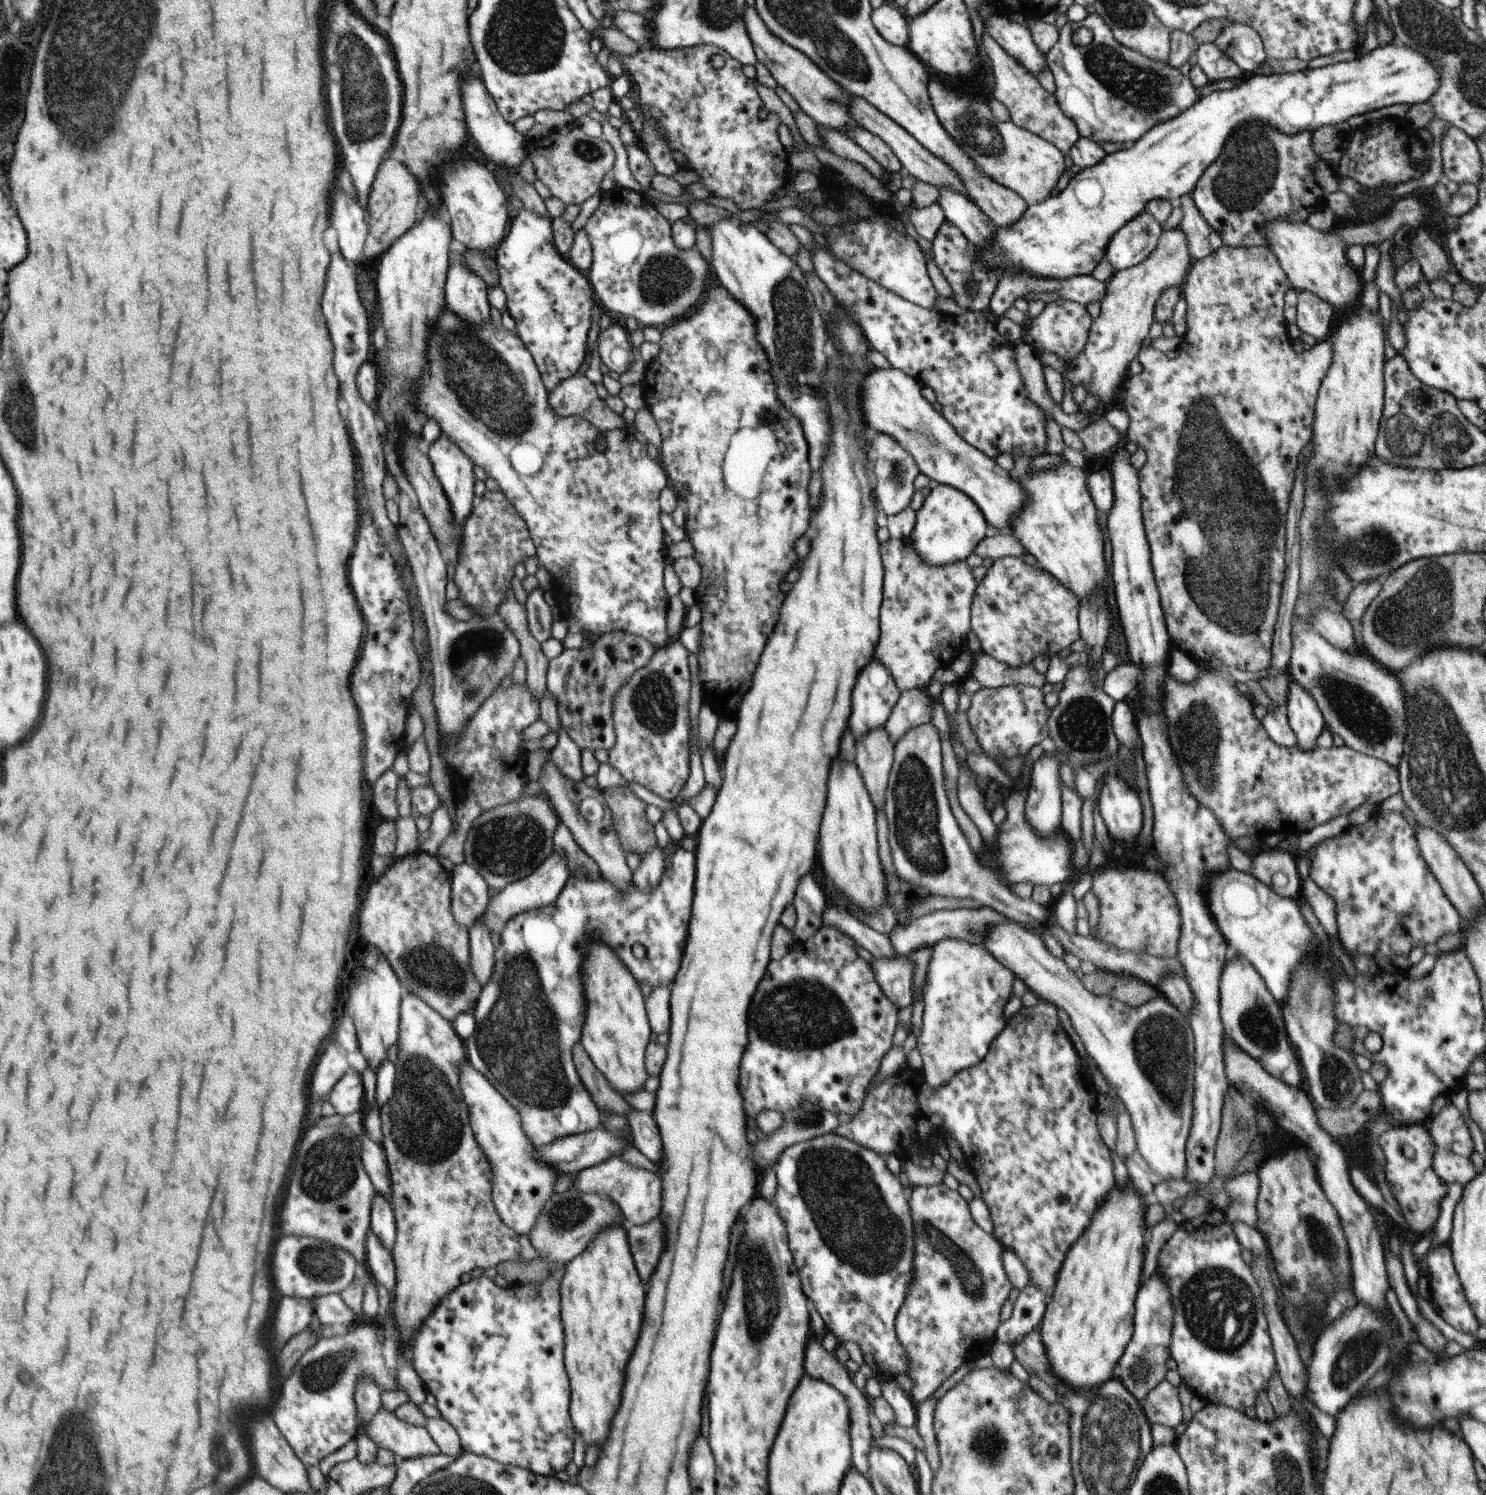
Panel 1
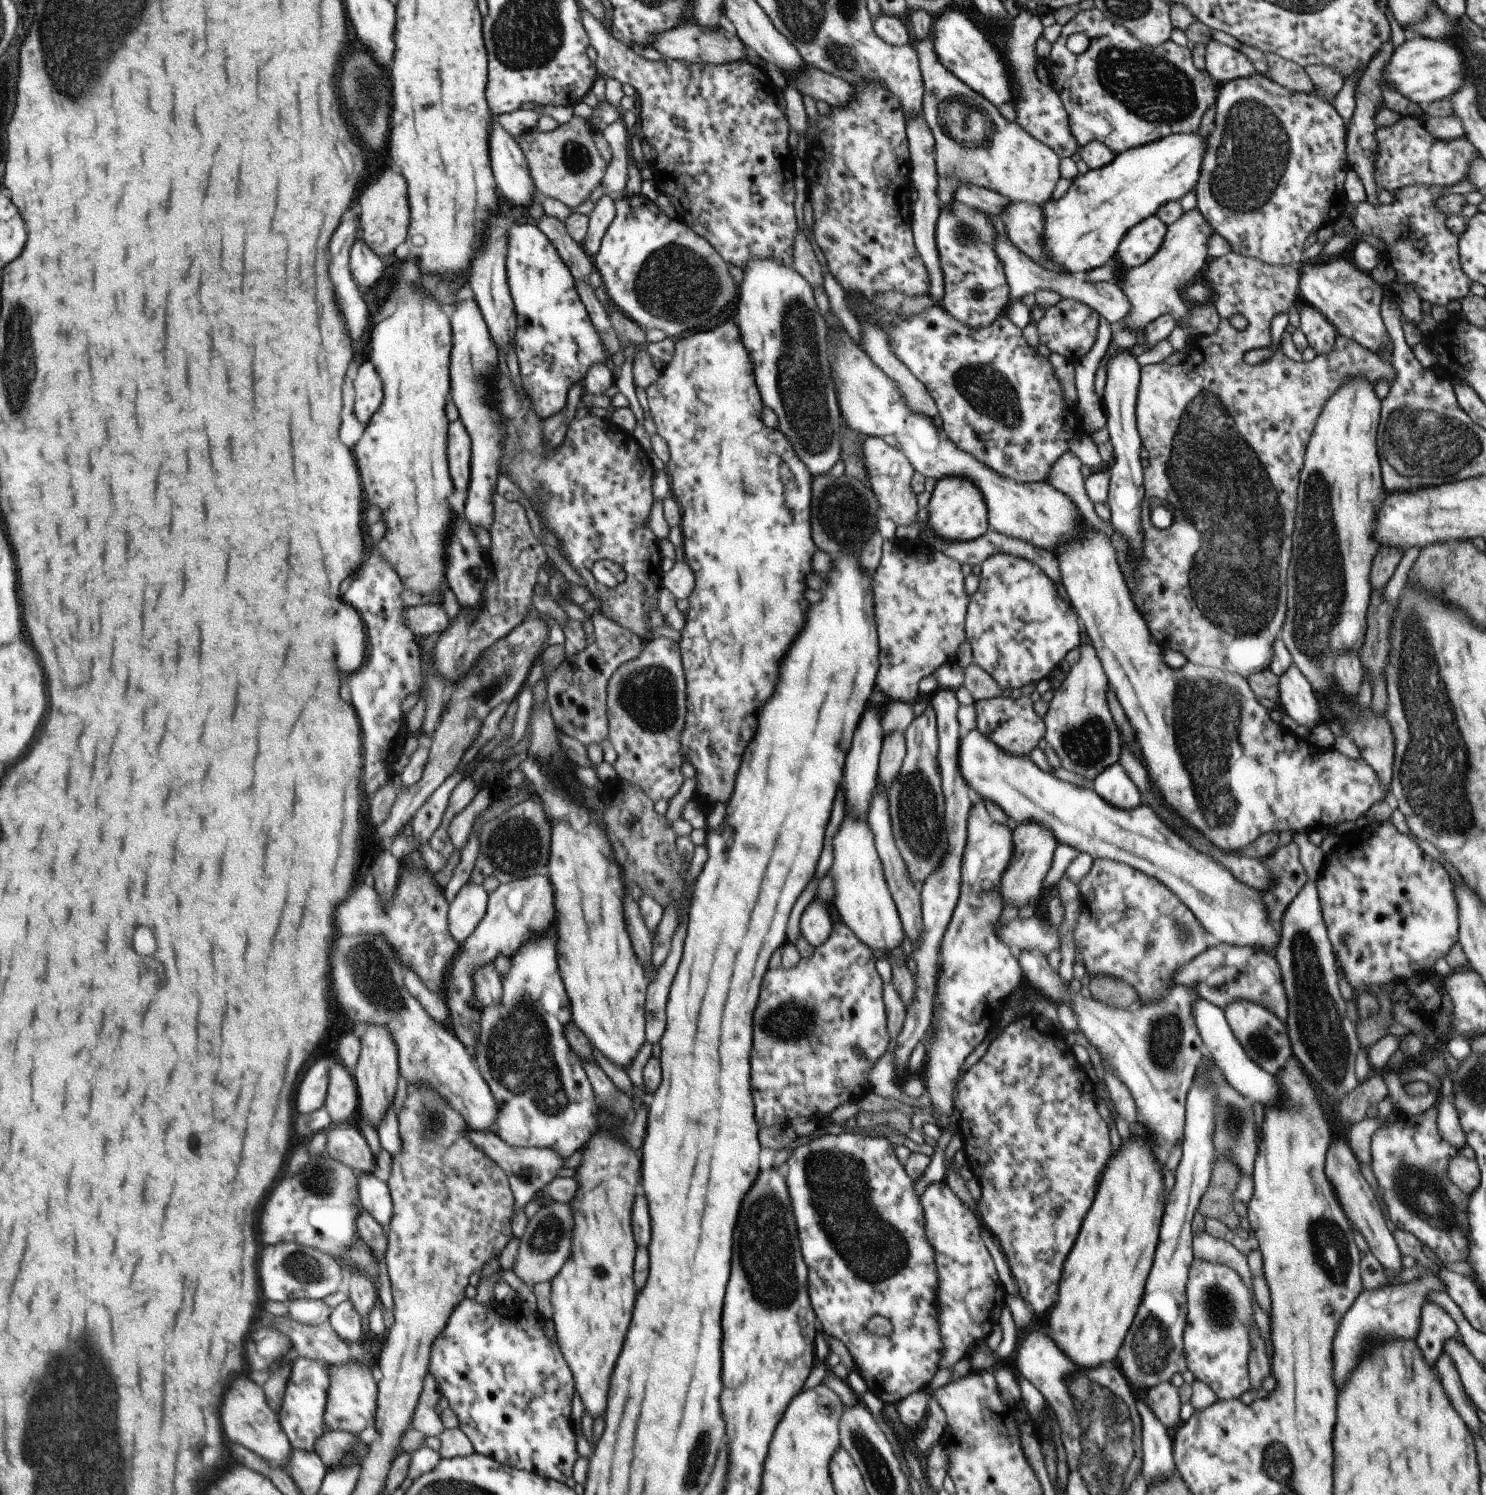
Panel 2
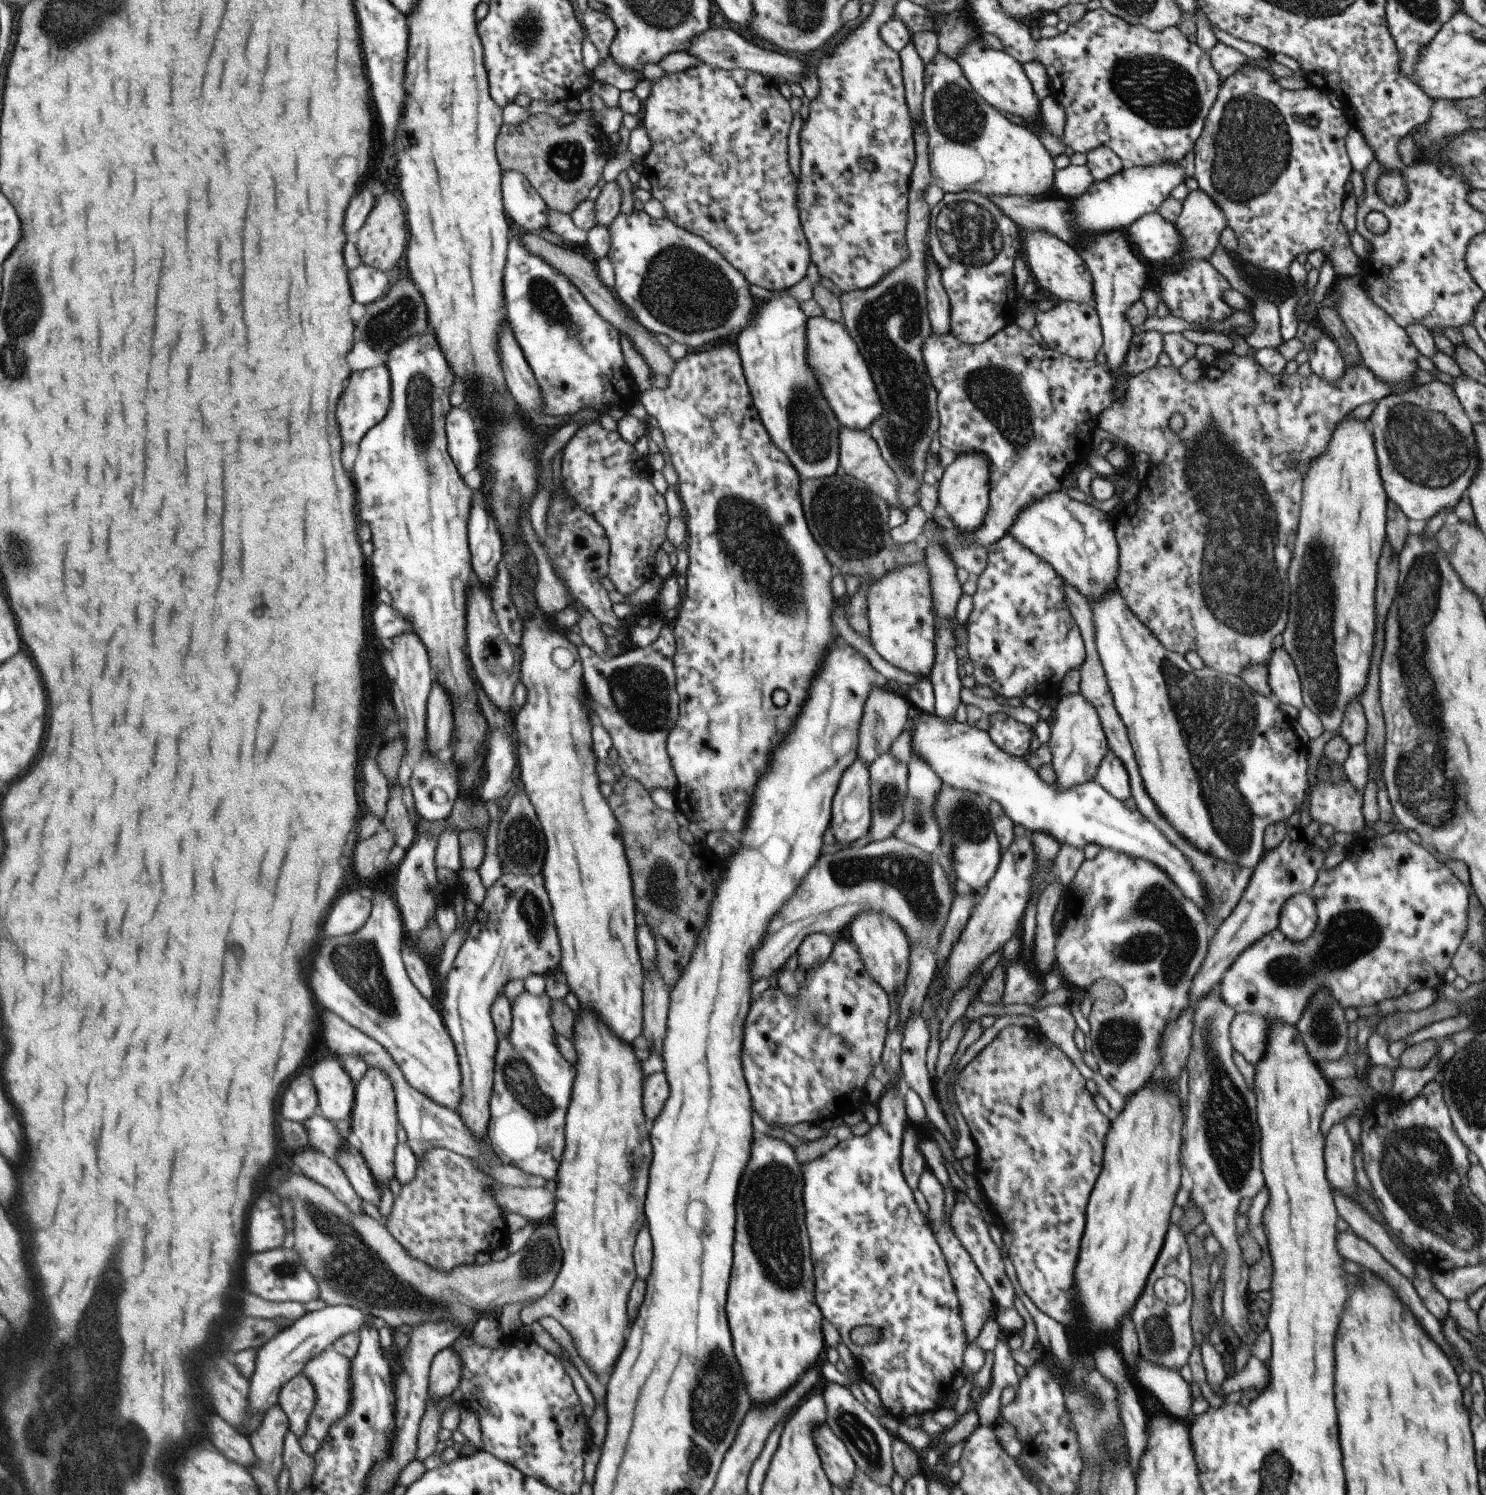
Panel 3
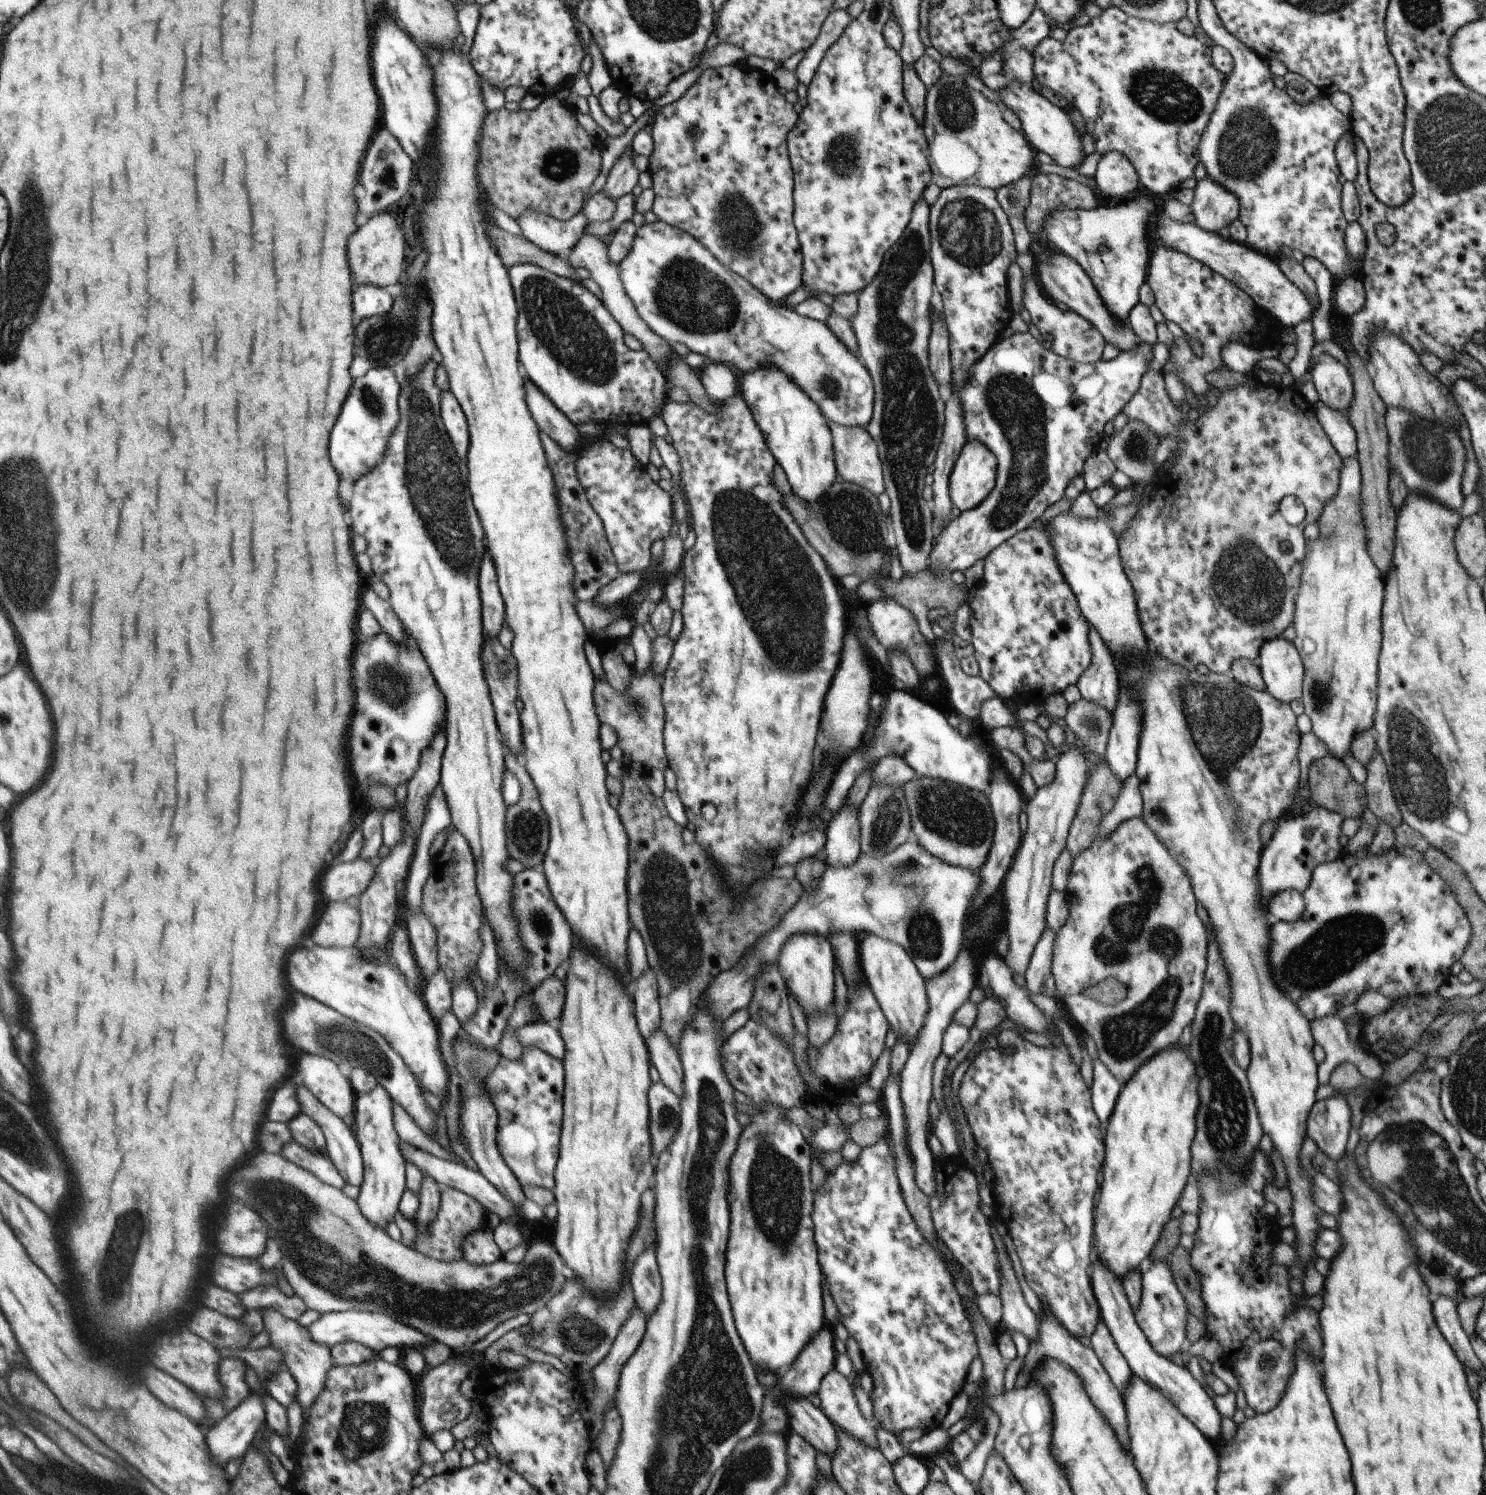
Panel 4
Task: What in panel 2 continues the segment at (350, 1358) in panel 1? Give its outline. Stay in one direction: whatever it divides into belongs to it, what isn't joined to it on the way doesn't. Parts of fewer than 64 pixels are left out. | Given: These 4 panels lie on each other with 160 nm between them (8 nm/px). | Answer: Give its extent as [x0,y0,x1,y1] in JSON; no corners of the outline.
[279,1356,331,1451]

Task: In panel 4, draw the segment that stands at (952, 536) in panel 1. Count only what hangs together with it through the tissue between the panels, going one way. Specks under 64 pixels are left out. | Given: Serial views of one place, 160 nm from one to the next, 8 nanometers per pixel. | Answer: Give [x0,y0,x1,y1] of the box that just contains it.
[948,441,996,512]

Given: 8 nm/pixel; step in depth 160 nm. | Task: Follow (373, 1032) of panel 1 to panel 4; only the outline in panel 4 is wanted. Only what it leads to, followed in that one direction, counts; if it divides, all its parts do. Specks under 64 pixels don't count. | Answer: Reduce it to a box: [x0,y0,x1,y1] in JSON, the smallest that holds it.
[353,1084,407,1229]

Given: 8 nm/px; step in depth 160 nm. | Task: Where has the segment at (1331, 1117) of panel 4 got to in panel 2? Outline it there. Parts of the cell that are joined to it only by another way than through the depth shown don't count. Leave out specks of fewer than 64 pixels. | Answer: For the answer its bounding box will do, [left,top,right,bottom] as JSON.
[1325,1138,1401,1274]

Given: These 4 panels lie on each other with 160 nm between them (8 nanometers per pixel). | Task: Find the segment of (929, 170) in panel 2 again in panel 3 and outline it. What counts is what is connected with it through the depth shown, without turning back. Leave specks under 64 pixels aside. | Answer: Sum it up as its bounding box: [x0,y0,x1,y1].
[898,40,950,335]

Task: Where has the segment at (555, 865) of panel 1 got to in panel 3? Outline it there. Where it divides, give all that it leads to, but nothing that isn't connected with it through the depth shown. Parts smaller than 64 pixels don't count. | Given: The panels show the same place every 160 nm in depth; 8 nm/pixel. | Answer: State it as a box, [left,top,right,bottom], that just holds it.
[439,873,559,1141]

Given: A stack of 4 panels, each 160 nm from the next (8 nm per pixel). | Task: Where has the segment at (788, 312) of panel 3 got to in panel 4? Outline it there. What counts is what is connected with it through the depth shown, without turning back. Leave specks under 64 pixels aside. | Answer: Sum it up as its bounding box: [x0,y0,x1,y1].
[738,367,837,502]

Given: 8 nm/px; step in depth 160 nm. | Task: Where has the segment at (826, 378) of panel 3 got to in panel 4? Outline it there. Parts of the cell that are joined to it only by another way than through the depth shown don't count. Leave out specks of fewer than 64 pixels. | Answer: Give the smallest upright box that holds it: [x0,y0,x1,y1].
[618,221,874,427]

